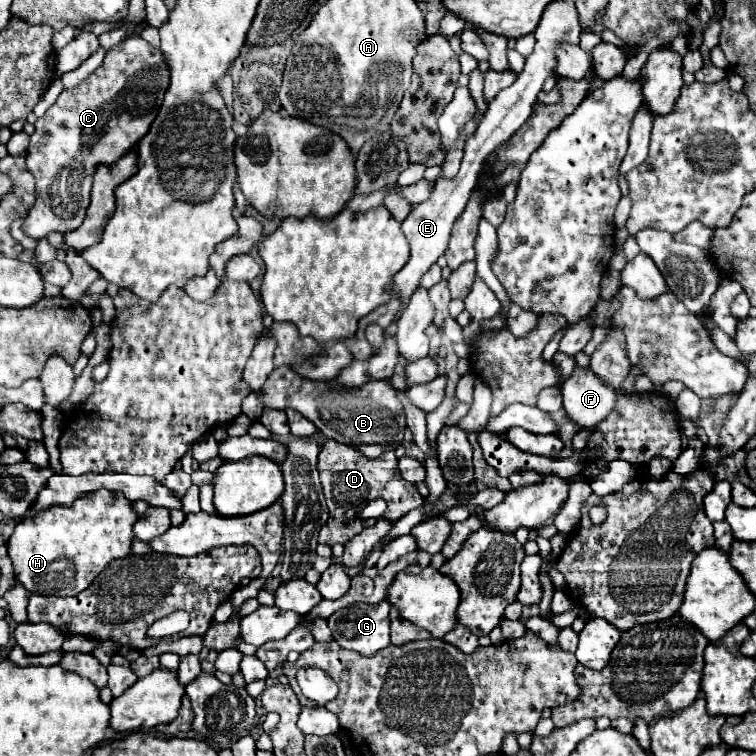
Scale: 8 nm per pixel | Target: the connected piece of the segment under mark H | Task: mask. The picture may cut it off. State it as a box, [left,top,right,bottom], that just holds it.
[9,490,137,596]

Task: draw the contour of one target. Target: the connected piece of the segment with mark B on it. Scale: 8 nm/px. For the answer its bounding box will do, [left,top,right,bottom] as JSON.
[261,366,405,458]

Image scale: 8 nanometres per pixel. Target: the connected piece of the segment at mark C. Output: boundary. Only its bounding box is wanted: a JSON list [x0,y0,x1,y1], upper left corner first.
[23,34,171,240]

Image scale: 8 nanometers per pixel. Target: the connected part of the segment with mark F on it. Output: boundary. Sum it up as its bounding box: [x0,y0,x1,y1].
[561,368,617,428]

